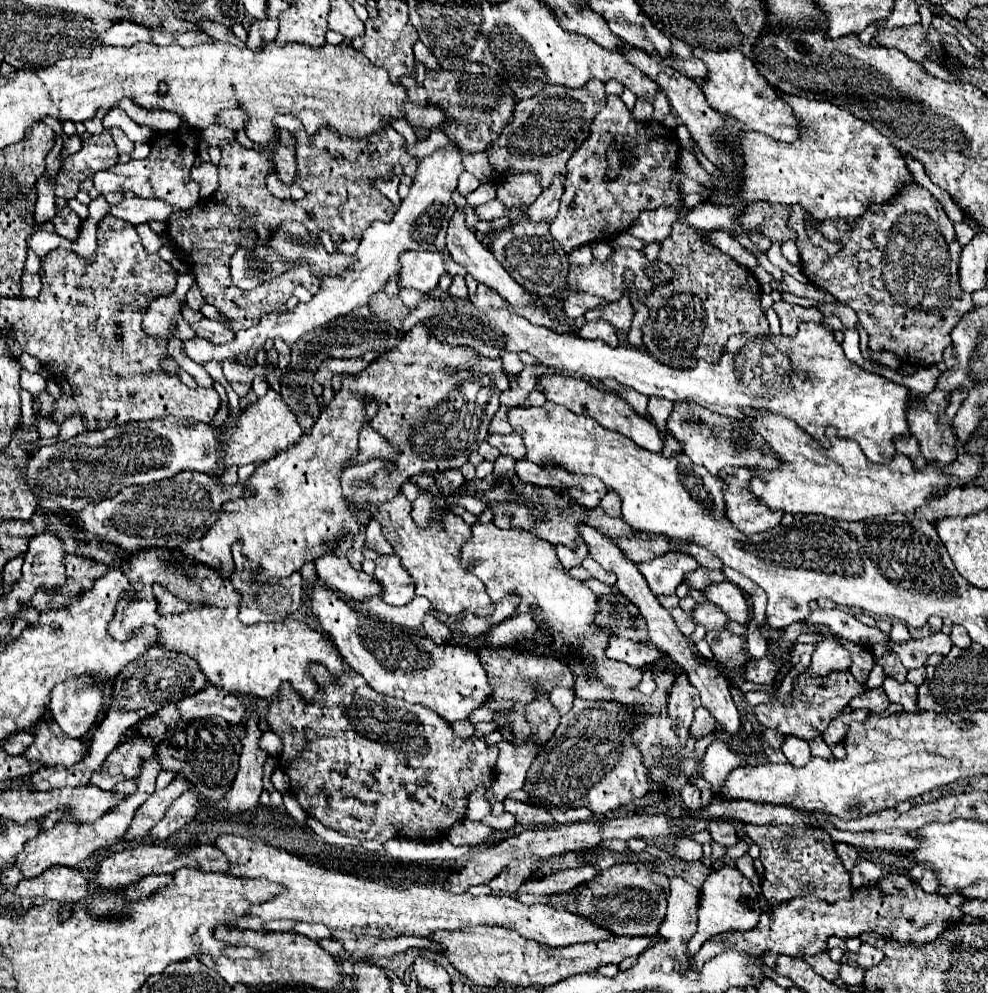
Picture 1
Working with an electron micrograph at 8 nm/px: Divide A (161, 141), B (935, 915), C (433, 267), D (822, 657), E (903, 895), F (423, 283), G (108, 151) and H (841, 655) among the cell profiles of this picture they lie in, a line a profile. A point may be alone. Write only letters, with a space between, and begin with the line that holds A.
A
B E
C F
D H
G

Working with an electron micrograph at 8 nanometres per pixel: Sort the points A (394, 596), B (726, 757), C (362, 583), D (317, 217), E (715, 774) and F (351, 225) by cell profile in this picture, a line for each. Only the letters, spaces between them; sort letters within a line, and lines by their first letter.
A
B E
C
D F

